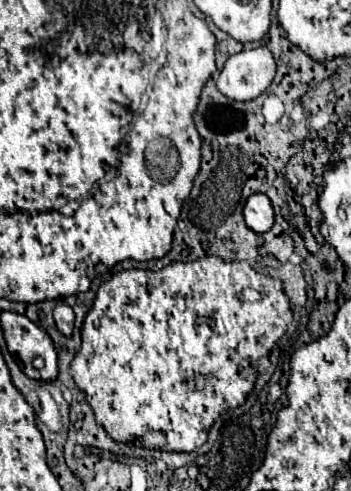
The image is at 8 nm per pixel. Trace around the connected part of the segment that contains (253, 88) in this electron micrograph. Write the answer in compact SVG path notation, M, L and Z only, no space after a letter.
M254 47L232 55L218 77L218 89L234 101L252 101L264 93L276 75L276 61L268 47Z

